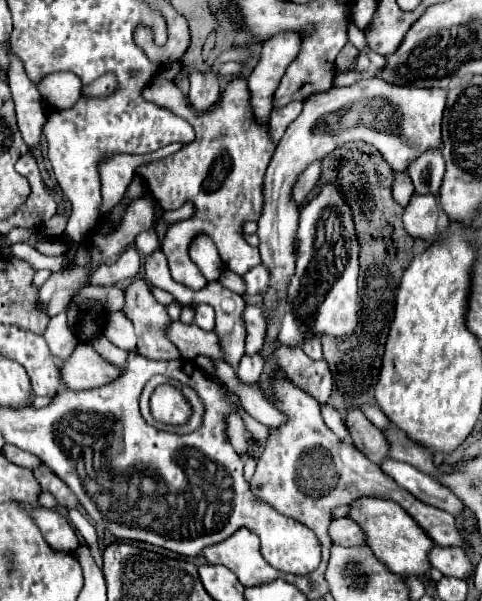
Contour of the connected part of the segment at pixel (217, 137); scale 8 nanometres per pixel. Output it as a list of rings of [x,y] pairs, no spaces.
[[[243,77],[231,79],[223,89],[215,107],[205,113],[195,113],[193,108],[187,105],[183,93],[171,81],[165,79],[155,79],[153,83],[149,83],[143,91],[143,99],[173,109],[173,113],[191,121],[197,133],[193,145],[187,145],[165,159],[141,165],[135,171],[147,183],[149,191],[155,195],[153,199],[155,221],[163,217],[163,209],[173,211],[187,201],[195,203],[197,211],[191,219],[177,221],[169,225],[165,231],[163,253],[169,261],[171,277],[193,291],[198,291],[207,285],[207,280],[187,253],[191,239],[199,233],[205,233],[213,239],[227,269],[235,271],[237,275],[245,275],[249,269],[261,263],[261,257],[257,247],[245,243],[241,223],[257,221],[261,215],[265,203],[263,197],[265,167],[269,167],[271,149],[277,147],[269,133],[269,123],[257,123],[257,117],[251,107],[251,91],[247,87],[247,81]]]

